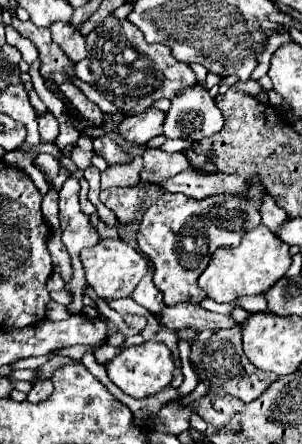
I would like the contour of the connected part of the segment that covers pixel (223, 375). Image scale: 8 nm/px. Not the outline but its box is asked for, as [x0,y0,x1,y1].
[190,328,278,404]

